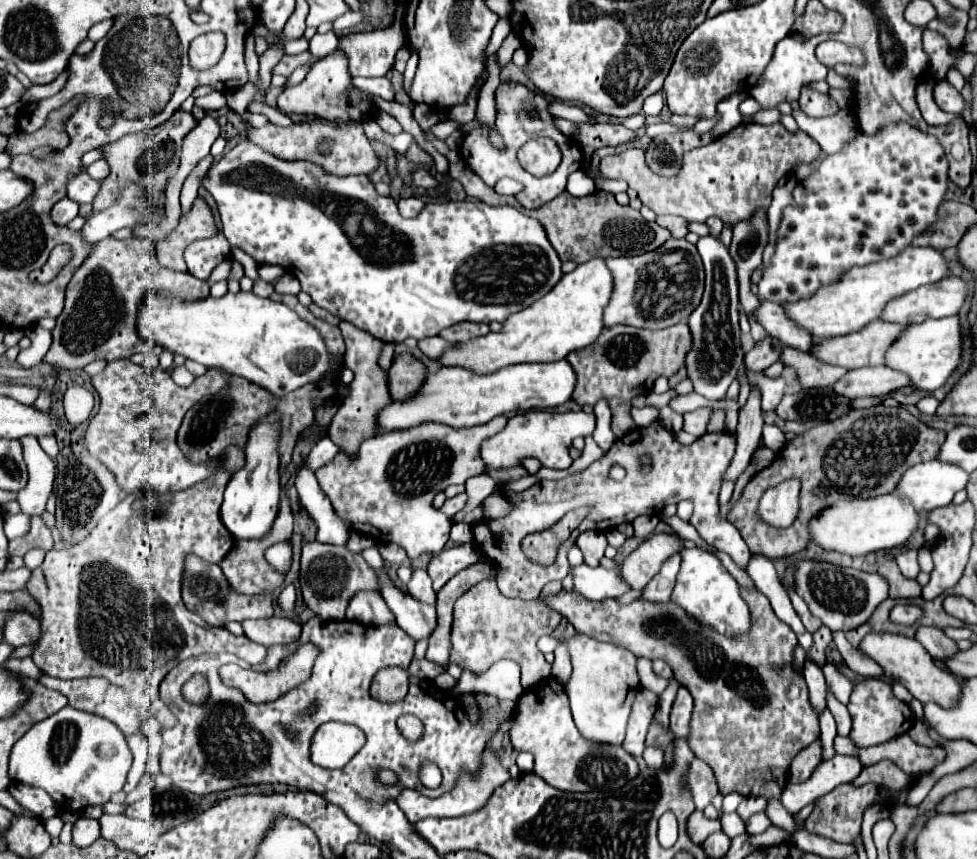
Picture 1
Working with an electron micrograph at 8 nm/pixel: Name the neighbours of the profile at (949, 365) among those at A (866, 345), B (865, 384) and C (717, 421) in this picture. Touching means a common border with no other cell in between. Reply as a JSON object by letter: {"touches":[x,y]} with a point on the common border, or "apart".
{"A":{"touches":[893,344]},"B":{"touches":[901,372]},"C":"apart"}

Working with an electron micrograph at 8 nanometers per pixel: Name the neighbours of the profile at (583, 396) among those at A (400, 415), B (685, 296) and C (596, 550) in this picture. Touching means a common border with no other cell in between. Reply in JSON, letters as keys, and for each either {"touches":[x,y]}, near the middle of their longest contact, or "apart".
{"A":{"touches":[575,375]},"B":{"touches":[645,327]},"C":"apart"}

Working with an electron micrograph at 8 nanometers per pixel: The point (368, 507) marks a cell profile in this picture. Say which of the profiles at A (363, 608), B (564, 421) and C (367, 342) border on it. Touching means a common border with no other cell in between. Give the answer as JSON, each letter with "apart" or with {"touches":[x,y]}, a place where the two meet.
{"A":"apart","B":{"touches":[489,437]},"C":{"touches":[358,448]}}

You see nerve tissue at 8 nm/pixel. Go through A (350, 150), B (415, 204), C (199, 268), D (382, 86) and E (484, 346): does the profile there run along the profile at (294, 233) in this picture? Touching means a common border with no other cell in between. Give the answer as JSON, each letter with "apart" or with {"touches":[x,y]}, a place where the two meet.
{"A":{"touches":[300,160]},"B":{"touches":[410,216]},"C":{"touches":[226,239]},"D":"apart","E":{"touches":[535,301]}}

